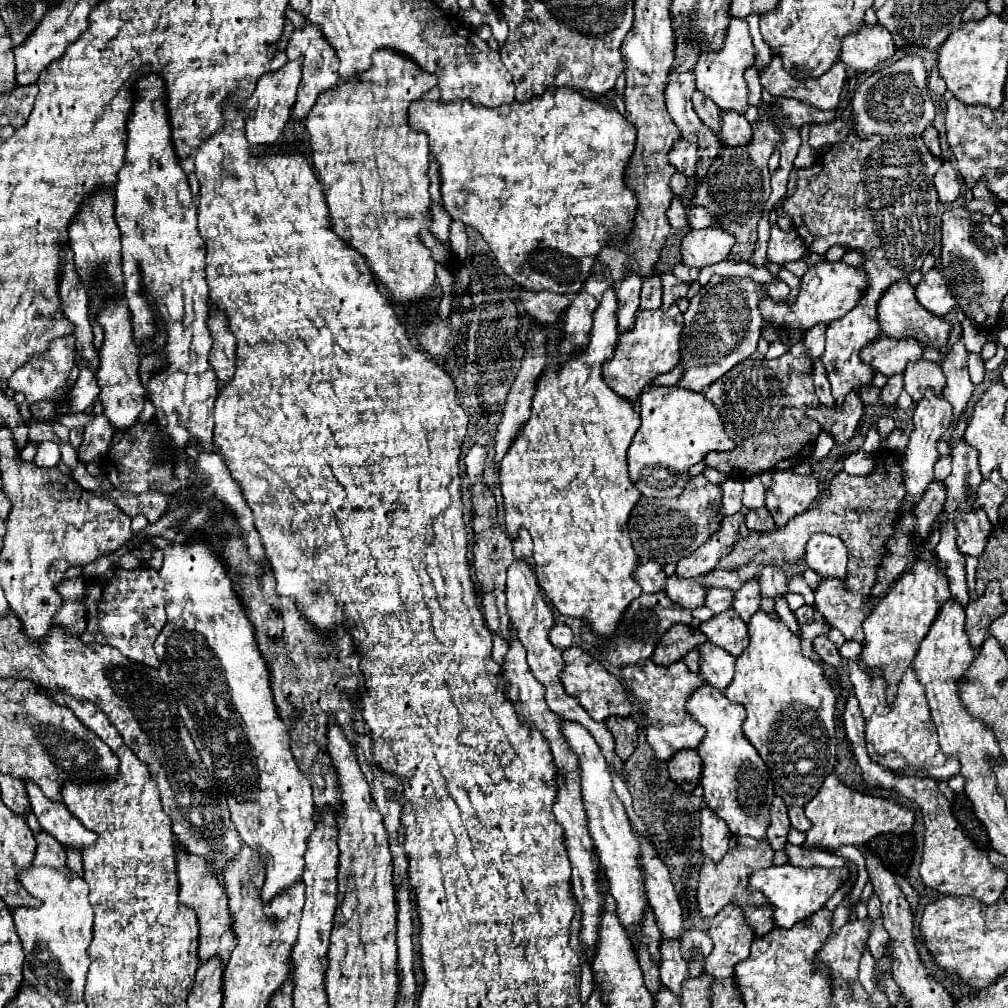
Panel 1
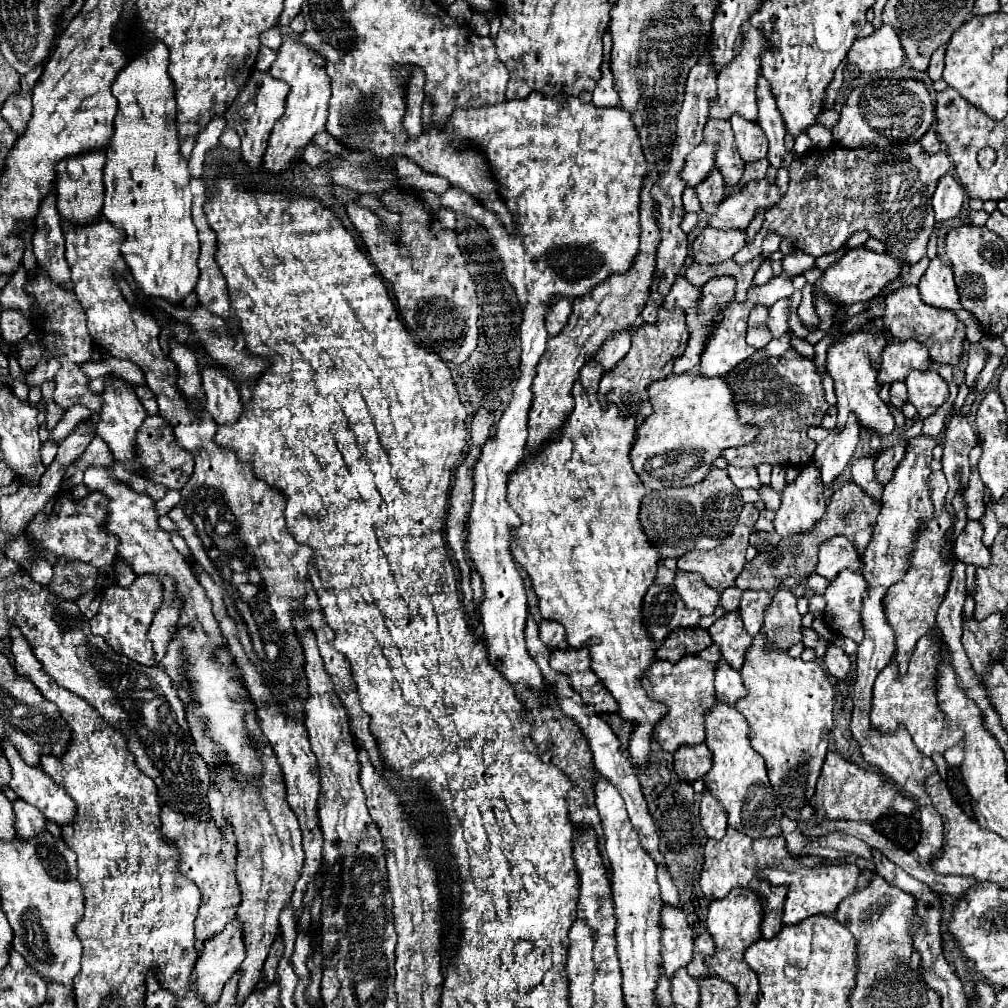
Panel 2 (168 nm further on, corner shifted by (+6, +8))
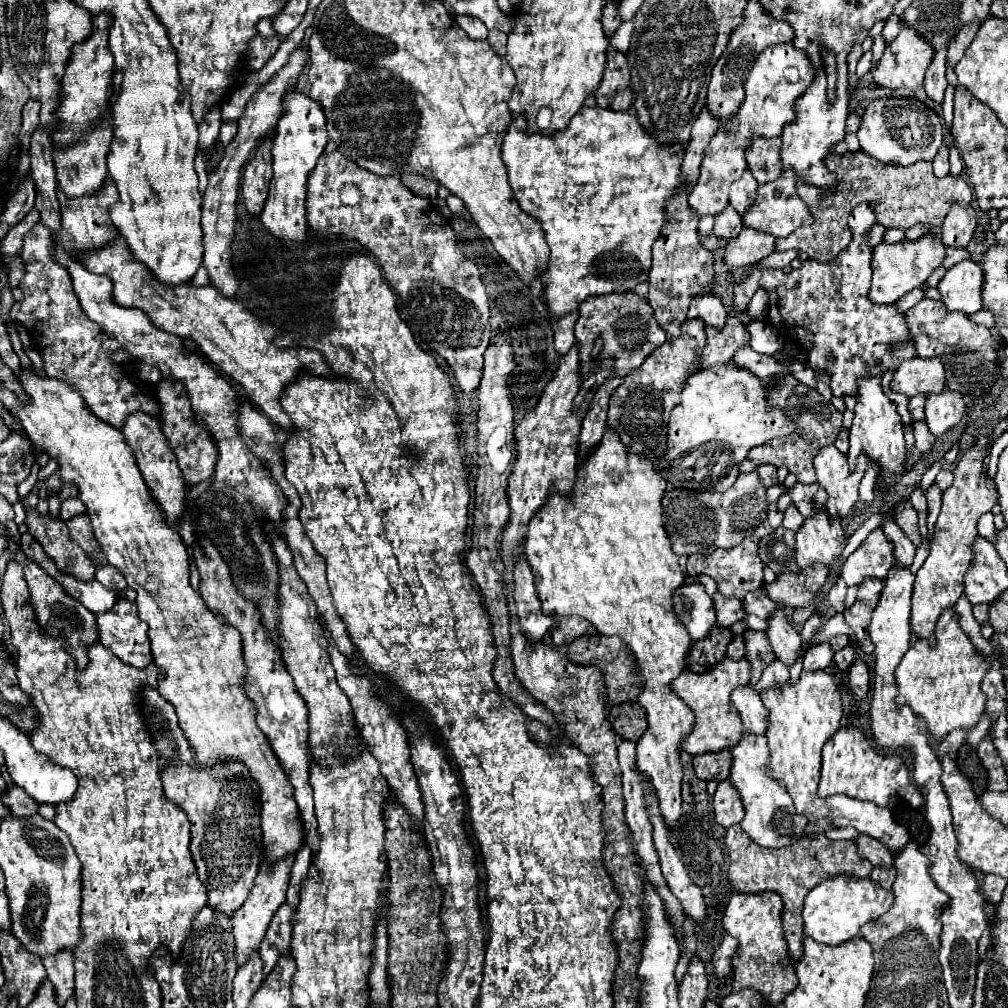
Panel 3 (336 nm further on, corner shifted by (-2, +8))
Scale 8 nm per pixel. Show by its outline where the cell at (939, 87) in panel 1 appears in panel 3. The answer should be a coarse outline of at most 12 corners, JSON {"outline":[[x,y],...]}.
{"outline":[[977,21],[963,25],[951,41],[947,65],[959,63],[971,45],[979,25]]}

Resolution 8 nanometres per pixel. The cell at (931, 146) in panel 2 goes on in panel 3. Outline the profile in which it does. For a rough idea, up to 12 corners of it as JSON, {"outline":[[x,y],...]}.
{"outline":[[943,145],[933,161],[937,177],[949,173],[949,147]]}

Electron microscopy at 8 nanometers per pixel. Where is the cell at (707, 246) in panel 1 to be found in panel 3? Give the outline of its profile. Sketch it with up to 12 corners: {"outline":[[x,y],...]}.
{"outline":[[745,227],[727,241],[725,263],[755,265],[775,251],[775,237]]}

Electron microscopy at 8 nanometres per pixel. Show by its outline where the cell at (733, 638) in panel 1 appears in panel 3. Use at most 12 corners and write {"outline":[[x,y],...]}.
{"outline":[[743,633],[745,659],[751,663],[751,685],[757,685],[765,665],[775,661],[765,633]]}

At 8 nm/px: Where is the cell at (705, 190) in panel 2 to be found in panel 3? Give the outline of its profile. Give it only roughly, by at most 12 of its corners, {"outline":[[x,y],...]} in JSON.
{"outline":[[731,205],[715,217],[713,233],[729,241],[743,229],[741,215]]}

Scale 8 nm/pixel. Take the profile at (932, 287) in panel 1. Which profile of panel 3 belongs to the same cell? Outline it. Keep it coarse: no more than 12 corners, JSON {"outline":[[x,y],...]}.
{"outline":[[971,259],[951,267],[939,283],[947,311],[983,307],[981,267]]}

